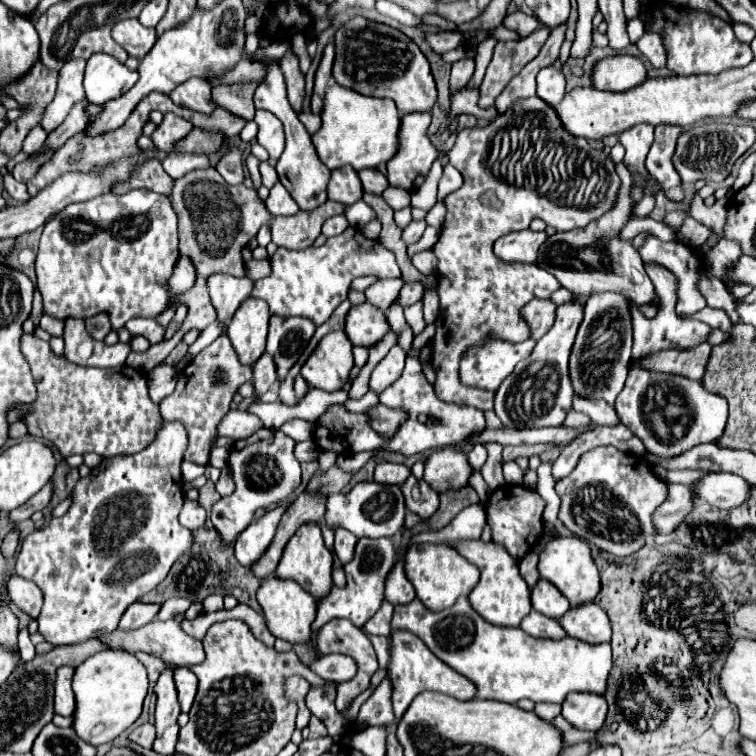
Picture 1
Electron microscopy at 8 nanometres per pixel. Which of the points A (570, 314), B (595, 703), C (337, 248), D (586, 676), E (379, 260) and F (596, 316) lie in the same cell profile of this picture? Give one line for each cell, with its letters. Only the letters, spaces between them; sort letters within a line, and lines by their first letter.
A
B
C E
D
F

